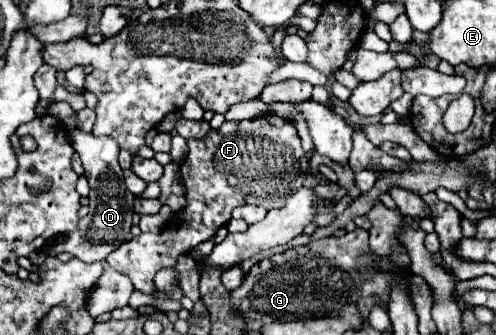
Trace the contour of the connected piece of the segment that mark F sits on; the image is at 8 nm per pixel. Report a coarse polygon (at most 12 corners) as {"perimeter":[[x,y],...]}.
{"perimeter":[[290,120],[188,140],[186,208],[106,262],[134,288],[214,238],[236,206],[282,208],[308,160]]}

